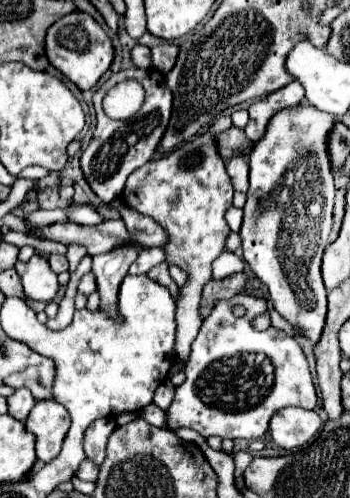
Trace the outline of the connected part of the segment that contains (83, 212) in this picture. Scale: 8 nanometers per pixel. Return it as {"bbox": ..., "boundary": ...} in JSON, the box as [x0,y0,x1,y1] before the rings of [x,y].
{"bbox":[69,205,107,225],"boundary":[[[87,205],[79,207],[77,211],[75,211],[75,209],[71,209],[71,211],[69,211],[69,219],[71,219],[71,221],[75,221],[75,223],[79,223],[79,225],[99,225],[99,223],[107,221],[107,219],[105,219],[105,217],[101,217],[97,211],[87,209]]]}

